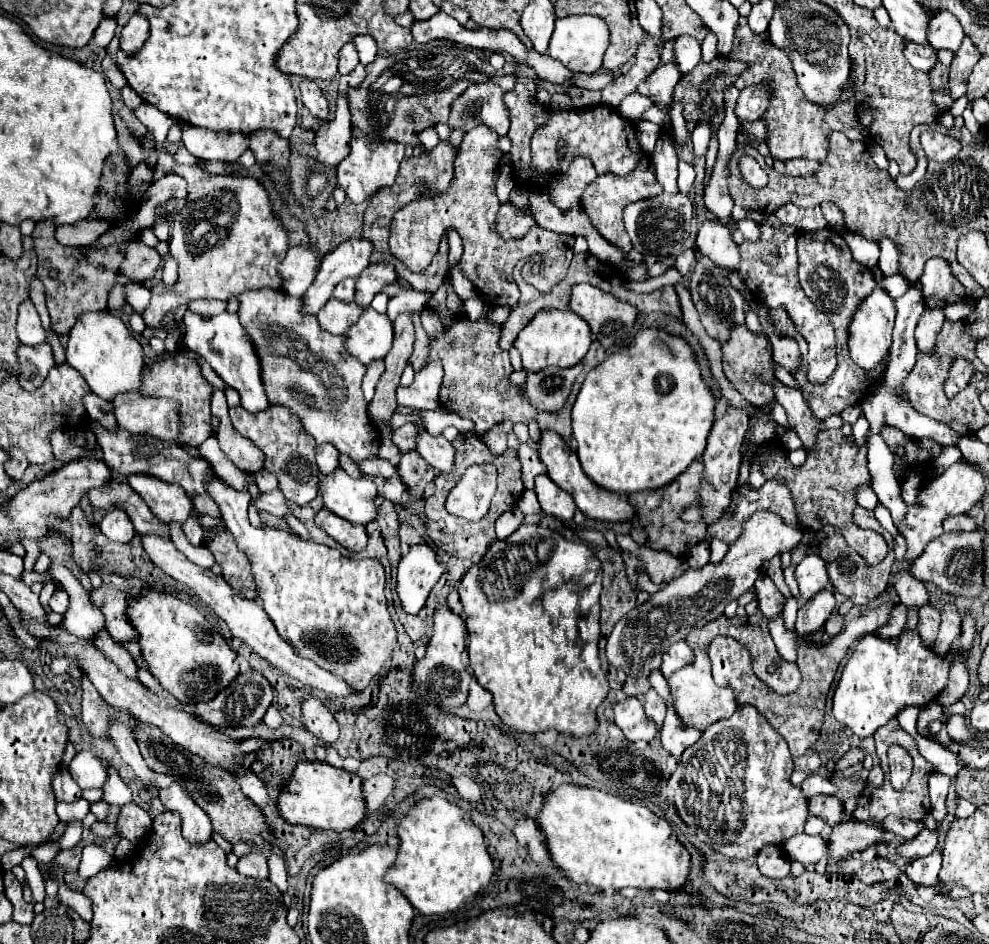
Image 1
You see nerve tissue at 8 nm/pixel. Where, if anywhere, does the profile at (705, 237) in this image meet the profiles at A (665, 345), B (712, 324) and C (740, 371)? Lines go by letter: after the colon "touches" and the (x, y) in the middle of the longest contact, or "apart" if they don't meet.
A: apart
B: touches (712, 261)
C: apart

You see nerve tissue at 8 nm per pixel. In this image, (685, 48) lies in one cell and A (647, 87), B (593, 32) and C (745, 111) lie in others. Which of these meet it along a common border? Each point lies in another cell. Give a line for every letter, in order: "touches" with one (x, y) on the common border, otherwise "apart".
A: touches (677, 67)
B: apart
C: apart

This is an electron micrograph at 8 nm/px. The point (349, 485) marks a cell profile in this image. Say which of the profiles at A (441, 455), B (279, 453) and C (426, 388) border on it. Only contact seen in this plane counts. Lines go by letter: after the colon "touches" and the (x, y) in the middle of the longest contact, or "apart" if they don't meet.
A: apart
B: touches (319, 484)
C: apart

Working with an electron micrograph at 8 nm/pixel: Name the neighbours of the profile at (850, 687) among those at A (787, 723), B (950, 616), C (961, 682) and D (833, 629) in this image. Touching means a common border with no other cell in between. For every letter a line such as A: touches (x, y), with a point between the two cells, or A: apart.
A: touches (861, 636)
B: touches (951, 646)
C: touches (948, 670)
D: apart

